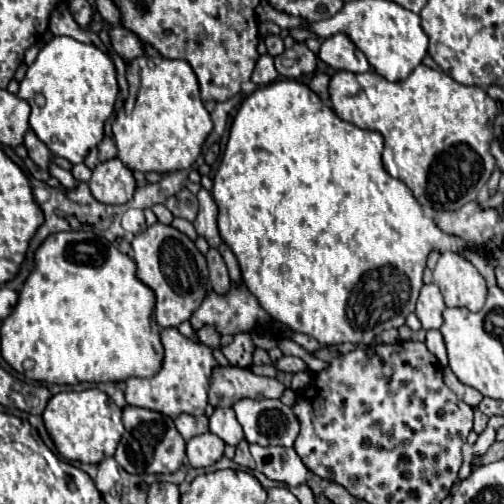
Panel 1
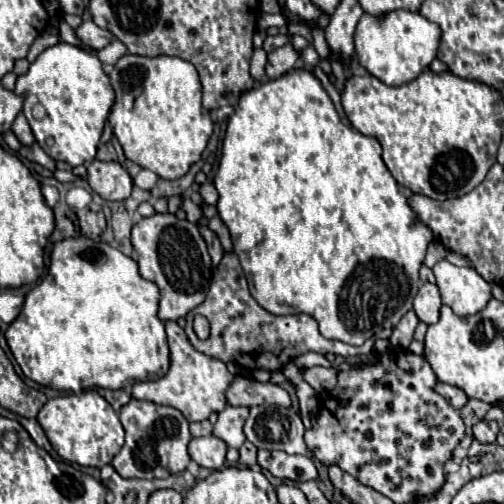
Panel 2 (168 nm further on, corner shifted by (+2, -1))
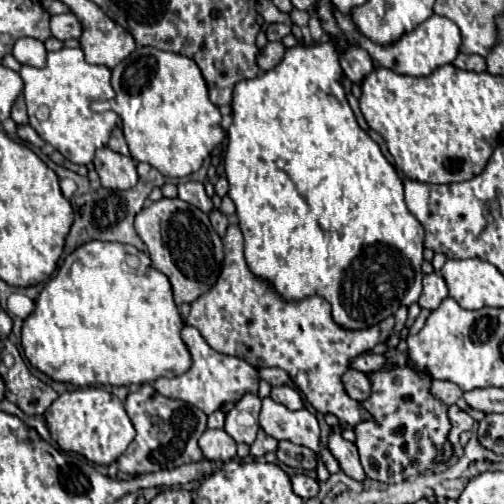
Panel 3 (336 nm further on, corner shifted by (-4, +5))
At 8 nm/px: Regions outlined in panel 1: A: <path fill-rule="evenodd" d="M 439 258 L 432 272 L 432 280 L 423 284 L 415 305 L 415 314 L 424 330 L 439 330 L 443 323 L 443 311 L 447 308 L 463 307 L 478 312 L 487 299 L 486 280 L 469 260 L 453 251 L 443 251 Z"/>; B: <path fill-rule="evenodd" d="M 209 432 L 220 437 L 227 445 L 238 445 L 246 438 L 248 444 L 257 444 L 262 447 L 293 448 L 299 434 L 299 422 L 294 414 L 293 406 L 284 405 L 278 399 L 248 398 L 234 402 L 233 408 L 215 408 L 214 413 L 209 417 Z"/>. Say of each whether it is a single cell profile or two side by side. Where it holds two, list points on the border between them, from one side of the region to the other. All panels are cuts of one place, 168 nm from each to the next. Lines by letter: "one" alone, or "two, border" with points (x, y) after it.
A: two, border (431, 281), (439, 288), (444, 304), (447, 307)
B: two, border (233, 407), (234, 416), (245, 437)

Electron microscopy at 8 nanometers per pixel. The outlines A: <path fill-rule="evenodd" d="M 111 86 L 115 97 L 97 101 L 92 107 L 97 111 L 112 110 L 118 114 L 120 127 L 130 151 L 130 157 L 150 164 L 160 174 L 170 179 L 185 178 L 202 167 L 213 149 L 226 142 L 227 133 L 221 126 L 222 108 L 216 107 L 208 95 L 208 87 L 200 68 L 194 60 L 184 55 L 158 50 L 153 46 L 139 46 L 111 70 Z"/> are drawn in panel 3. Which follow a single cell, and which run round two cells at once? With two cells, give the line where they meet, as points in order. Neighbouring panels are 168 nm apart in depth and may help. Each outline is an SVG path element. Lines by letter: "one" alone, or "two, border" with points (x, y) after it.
A: one

